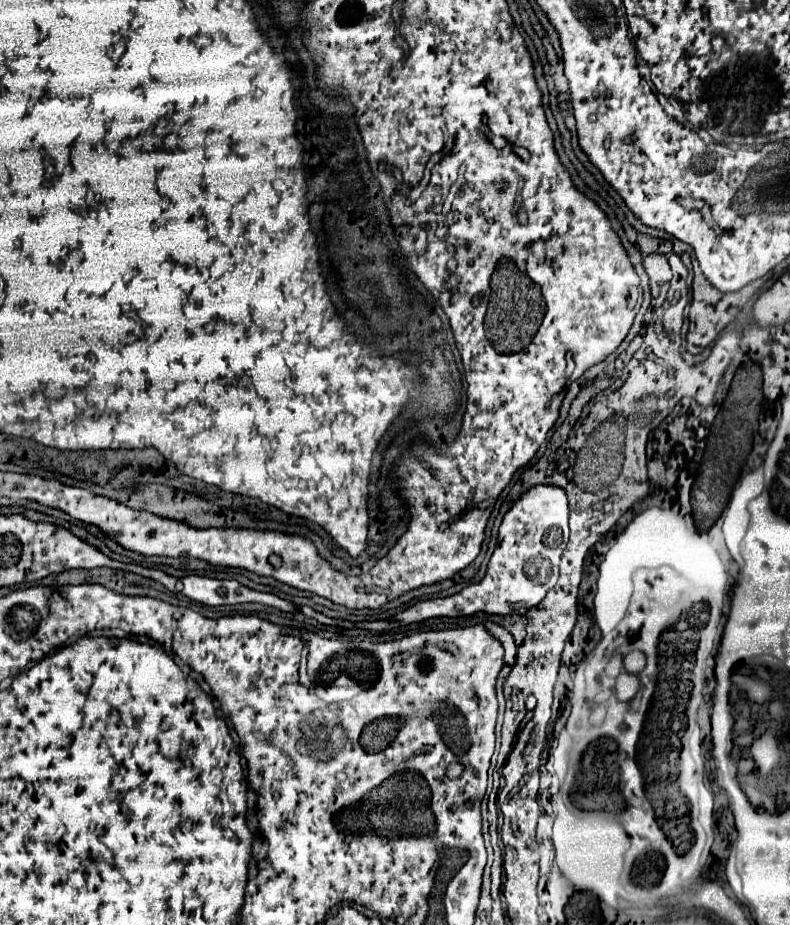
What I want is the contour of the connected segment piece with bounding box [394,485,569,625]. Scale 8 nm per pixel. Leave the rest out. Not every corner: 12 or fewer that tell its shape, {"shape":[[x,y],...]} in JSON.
{"shape":[[537,485],[505,513],[477,585],[395,615],[525,615],[555,587],[567,495]]}

